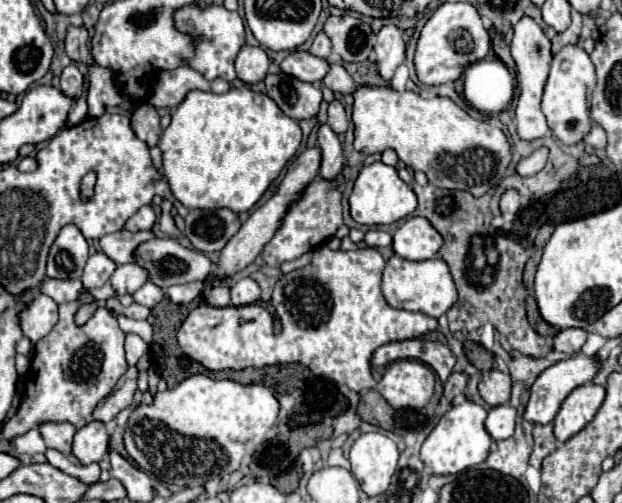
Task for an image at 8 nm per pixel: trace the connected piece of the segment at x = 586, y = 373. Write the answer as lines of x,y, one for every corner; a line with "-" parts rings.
575,353
573,357
565,359
565,361
557,361
555,365
547,367
533,383
531,387
531,399
527,403
527,409
525,409
525,421
531,421
531,423
539,423
539,425
547,425
547,423
553,423
561,403
567,399
567,395
575,389
575,387
581,387
585,383
589,383
595,373
599,371
597,367
597,359
595,357
587,357
583,353

